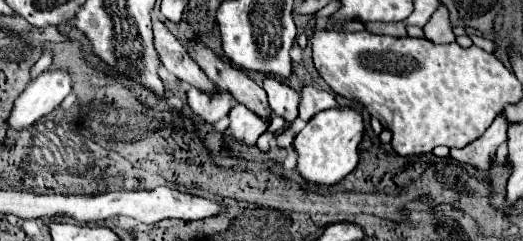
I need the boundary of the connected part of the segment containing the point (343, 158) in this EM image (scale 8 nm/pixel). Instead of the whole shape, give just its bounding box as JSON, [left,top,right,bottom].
[295,107,365,185]

